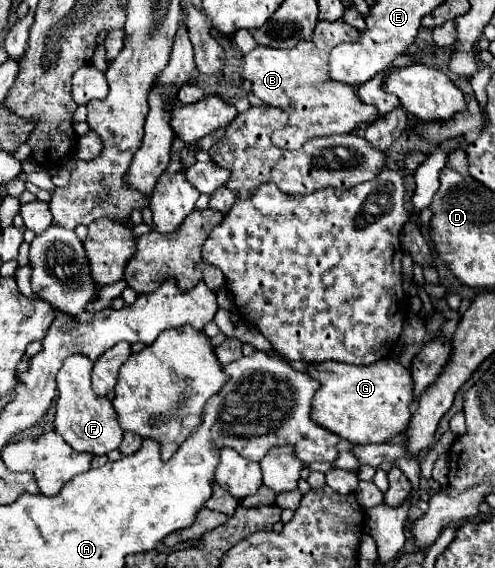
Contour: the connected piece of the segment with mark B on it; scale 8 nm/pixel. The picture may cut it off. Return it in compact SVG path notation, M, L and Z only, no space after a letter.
M309 39L309 41L299 41L293 49L271 49L271 47L257 47L251 53L245 55L245 63L241 69L241 77L251 83L251 93L259 97L265 105L275 105L287 113L287 125L279 129L273 135L273 145L281 149L297 149L301 143L313 139L313 137L323 137L323 135L333 135L333 133L351 133L359 123L371 123L377 115L373 107L361 103L357 99L357 93L353 87L343 85L343 83L333 83L325 79L325 59L329 57L329 47L321 39Z

